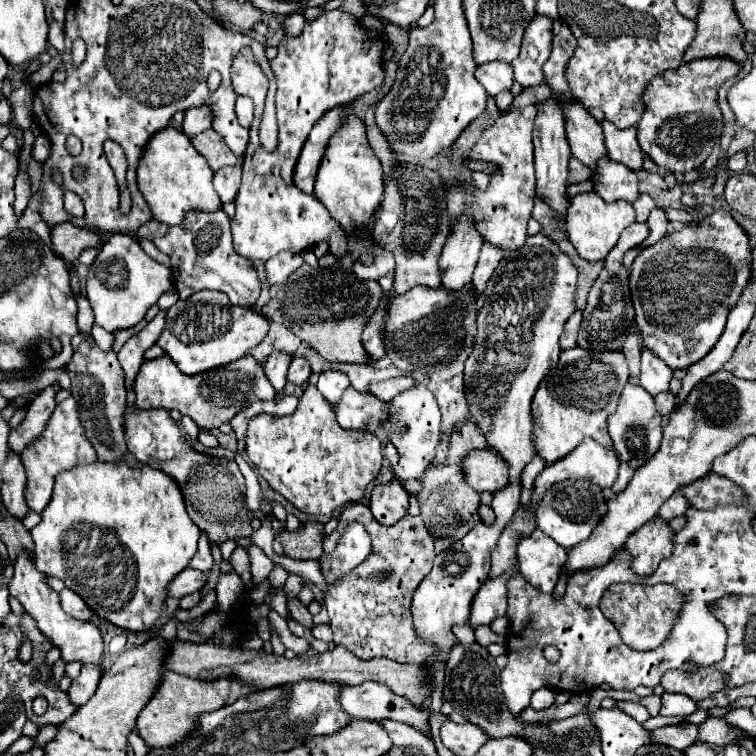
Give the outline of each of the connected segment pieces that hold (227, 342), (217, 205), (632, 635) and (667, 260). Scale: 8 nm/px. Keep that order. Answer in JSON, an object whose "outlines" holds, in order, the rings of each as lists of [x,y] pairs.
{"outlines":[[[[203,290],[185,300],[177,300],[177,304],[169,308],[157,346],[171,356],[181,372],[201,374],[207,368],[217,368],[249,354],[249,350],[265,338],[267,330],[269,318],[265,318],[261,312],[233,306],[225,294]]],[[[163,128],[153,140],[149,140],[149,148],[145,148],[145,156],[141,156],[137,168],[137,180],[145,200],[149,200],[153,218],[169,226],[181,224],[191,210],[215,212],[223,206],[213,188],[213,170],[207,160],[193,148],[191,140],[175,128]]],[[[625,582],[607,588],[607,592],[601,598],[601,612],[615,624],[623,642],[629,648],[653,650],[669,636],[675,620],[679,618],[683,604],[685,604],[685,596],[677,588],[671,588],[669,584],[643,586],[643,584]]],[[[715,210],[695,226],[685,226],[641,250],[629,274],[629,290],[643,346],[671,370],[689,368],[709,354],[721,338],[729,308],[749,282],[749,252],[749,236],[725,210]]]]}

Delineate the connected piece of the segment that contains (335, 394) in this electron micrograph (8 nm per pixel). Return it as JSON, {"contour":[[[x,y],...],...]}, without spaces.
{"contour":[[[329,370],[329,372],[319,374],[317,388],[325,396],[325,400],[331,406],[335,406],[341,400],[343,392],[349,388],[349,378],[347,378],[347,374],[343,374],[339,370]]]}

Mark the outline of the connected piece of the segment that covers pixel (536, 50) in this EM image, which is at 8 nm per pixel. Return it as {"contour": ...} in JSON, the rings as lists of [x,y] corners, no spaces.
{"contour":[[[535,16],[525,30],[521,54],[511,62],[515,70],[515,80],[523,86],[539,86],[545,82],[543,64],[551,54],[551,38],[553,38],[553,20],[547,16]]]}

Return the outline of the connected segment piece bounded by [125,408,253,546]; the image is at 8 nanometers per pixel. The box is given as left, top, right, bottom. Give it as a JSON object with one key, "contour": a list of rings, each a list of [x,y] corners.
{"contour":[[[127,408],[127,422],[125,422],[125,442],[129,444],[129,452],[141,462],[147,464],[151,468],[157,468],[161,472],[165,472],[167,476],[171,476],[177,486],[181,488],[185,506],[187,506],[187,514],[189,518],[209,536],[209,542],[215,546],[221,546],[225,540],[235,540],[235,538],[245,538],[253,534],[251,528],[251,516],[253,512],[247,508],[245,504],[245,478],[237,466],[235,460],[227,460],[227,458],[215,458],[203,452],[193,450],[193,446],[185,440],[185,436],[181,434],[177,422],[171,420],[167,410],[133,410]]]}

